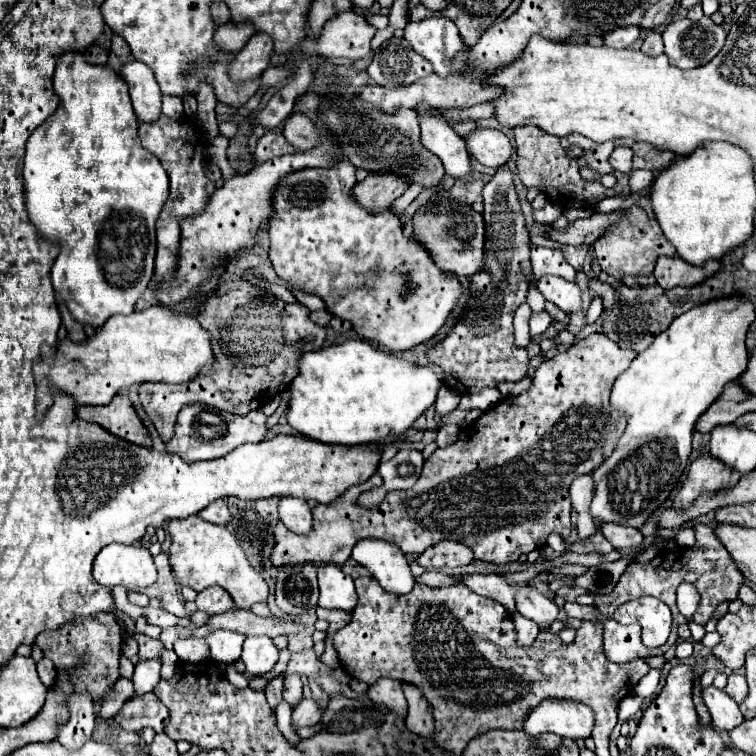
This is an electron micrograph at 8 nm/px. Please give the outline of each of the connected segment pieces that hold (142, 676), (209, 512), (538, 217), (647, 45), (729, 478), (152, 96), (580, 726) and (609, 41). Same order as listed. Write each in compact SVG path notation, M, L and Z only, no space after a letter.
M156 656L152 660L140 660L136 664L136 670L132 676L136 696L154 690L154 686L160 682L160 666L162 666L160 656Z
M216 500L212 502L210 506L206 506L204 510L200 510L198 514L202 520L206 522L212 522L212 524L220 524L220 526L226 526L230 522L230 512L228 512L228 506L224 500Z
M548 202L542 210L534 210L534 220L540 224L552 224L562 216L562 208L558 208L556 204Z
M648 32L642 42L642 52L648 56L658 56L658 54L662 54L662 50L664 50L664 46L662 46L660 32Z
M700 456L696 458L690 468L688 476L680 488L680 492L674 498L674 508L676 512L690 510L696 502L698 496L702 494L716 494L716 492L726 492L738 484L736 476L720 464L720 460L712 460L712 456Z
M130 58L128 62L122 64L120 76L130 88L132 106L138 120L144 120L144 122L158 120L160 108L162 108L162 102L160 102L162 92L156 84L152 70L144 62Z
M544 700L540 708L534 708L526 722L526 732L536 736L552 732L570 740L586 740L592 736L594 712L592 708L570 700Z
M624 26L624 28L618 28L616 32L604 36L604 44L612 46L612 48L630 48L638 38L640 38L640 28Z

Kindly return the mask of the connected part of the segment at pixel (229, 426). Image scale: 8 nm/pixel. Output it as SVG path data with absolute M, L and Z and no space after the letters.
M192 404L180 410L180 416L176 420L176 436L166 444L166 450L178 454L186 462L212 460L212 458L226 456L228 452L232 452L242 444L250 444L250 442L256 444L260 440L266 440L268 430L270 426L260 410L252 410L246 416L238 416L230 412L212 412L206 406Z

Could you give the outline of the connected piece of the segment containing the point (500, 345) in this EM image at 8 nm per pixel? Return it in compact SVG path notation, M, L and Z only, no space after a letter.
M502 164L492 180L484 186L482 190L484 196L484 222L486 222L486 256L488 256L488 272L480 272L472 276L472 296L466 306L466 316L470 318L470 328L466 328L464 320L434 348L428 350L426 358L432 364L438 364L444 370L444 382L448 388L460 392L460 394L474 394L482 392L484 388L496 388L500 382L518 382L526 376L528 370L528 354L526 358L516 358L518 350L514 344L514 326L512 326L512 316L514 310L524 302L528 284L520 280L520 268L530 262L530 236L528 236L528 226L522 214L520 198L514 186L514 172L510 164Z

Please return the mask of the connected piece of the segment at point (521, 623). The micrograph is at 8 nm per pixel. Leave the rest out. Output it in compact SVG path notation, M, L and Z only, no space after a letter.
M518 612L512 618L514 618L514 626L516 626L516 642L518 642L518 646L522 646L522 648L532 646L538 632L540 632L536 628L536 624L532 624L532 620L530 622L524 620L524 616L520 616Z

